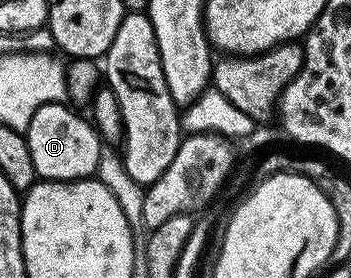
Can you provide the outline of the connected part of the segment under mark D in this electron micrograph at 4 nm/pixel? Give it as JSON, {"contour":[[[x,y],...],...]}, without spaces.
{"contour":[[[65,101],[49,102],[40,108],[36,108],[36,116],[25,130],[28,152],[32,152],[32,164],[34,173],[39,179],[47,182],[76,182],[80,178],[92,178],[97,175],[98,166],[102,162],[104,143],[91,119],[81,118],[74,110],[66,107]]]}

